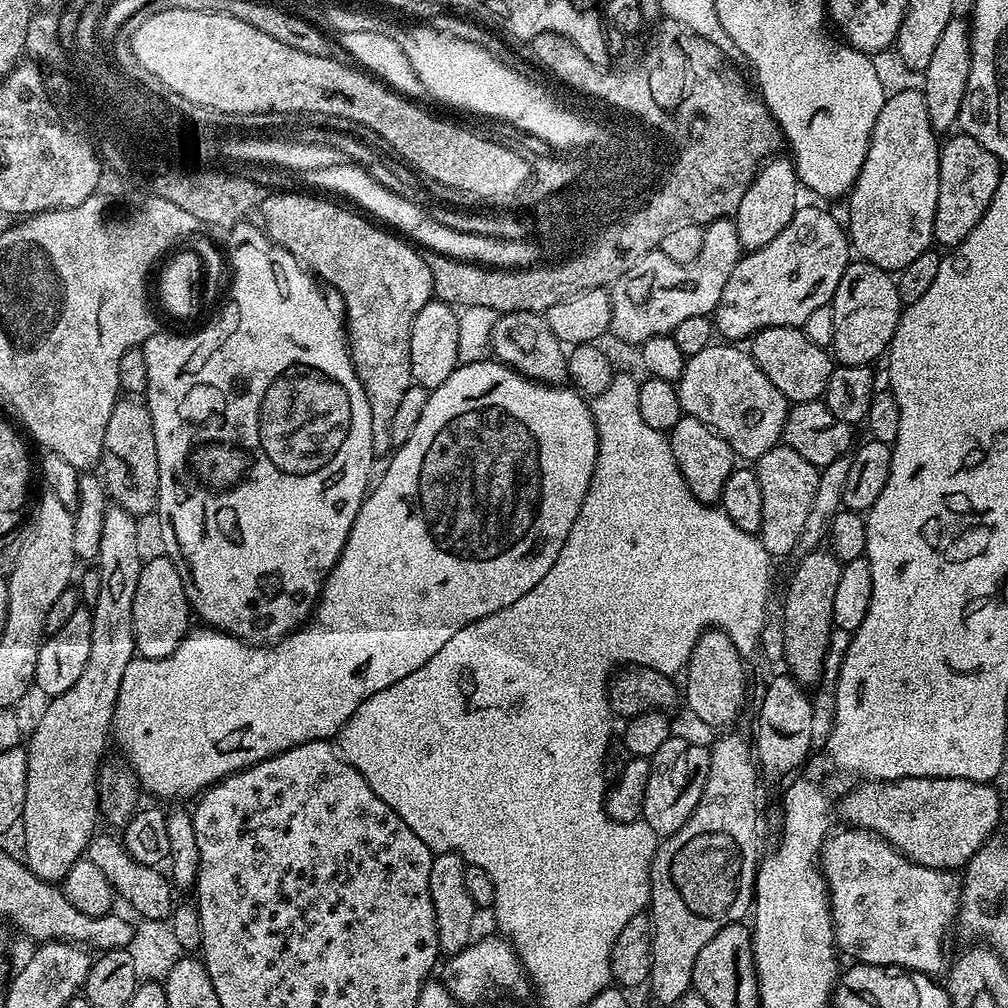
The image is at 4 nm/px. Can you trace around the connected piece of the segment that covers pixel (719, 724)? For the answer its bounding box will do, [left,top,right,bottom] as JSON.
[682,630,745,729]

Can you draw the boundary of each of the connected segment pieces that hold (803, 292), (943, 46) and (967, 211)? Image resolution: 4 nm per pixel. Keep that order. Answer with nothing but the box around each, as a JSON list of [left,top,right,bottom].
[[714,207,850,342],[922,18,972,134],[932,134,1002,249]]

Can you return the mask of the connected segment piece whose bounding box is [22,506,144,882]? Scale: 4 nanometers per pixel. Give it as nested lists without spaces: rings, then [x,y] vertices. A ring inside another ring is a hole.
[[[109,506],[105,510],[105,518],[103,519],[102,525],[102,540],[101,546],[98,549],[98,567],[100,569],[100,585],[98,586],[98,602],[94,602],[90,606],[90,611],[92,613],[92,625],[90,626],[90,659],[86,662],[86,667],[82,670],[82,678],[78,678],[78,682],[74,682],[74,686],[70,686],[70,690],[66,690],[62,694],[58,694],[57,696],[51,697],[47,701],[48,705],[44,708],[44,713],[40,716],[40,721],[36,724],[36,729],[32,732],[32,737],[29,740],[26,740],[26,747],[28,749],[28,773],[26,774],[26,806],[24,807],[24,818],[22,821],[22,829],[24,828],[24,853],[22,853],[23,859],[26,861],[28,869],[33,872],[38,878],[42,878],[43,880],[49,880],[51,882],[60,882],[63,881],[64,876],[70,870],[70,866],[74,866],[74,862],[78,862],[82,859],[82,857],[88,851],[88,843],[91,842],[92,837],[97,835],[98,828],[96,828],[96,816],[98,820],[98,813],[100,812],[100,790],[98,787],[98,781],[100,779],[100,770],[102,767],[102,761],[105,759],[104,756],[104,747],[107,746],[108,740],[110,744],[110,733],[112,732],[112,715],[114,714],[114,710],[116,709],[116,703],[118,702],[118,686],[122,686],[122,674],[126,674],[126,666],[130,666],[130,662],[137,655],[136,651],[136,643],[134,642],[134,593],[136,588],[138,587],[138,574],[142,570],[142,566],[144,565],[144,560],[142,559],[142,555],[140,556],[140,528],[138,525],[137,517],[132,516],[126,510],[119,508],[117,506]]]

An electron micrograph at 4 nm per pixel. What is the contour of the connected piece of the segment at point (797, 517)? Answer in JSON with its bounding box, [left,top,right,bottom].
[754,446,819,558]

